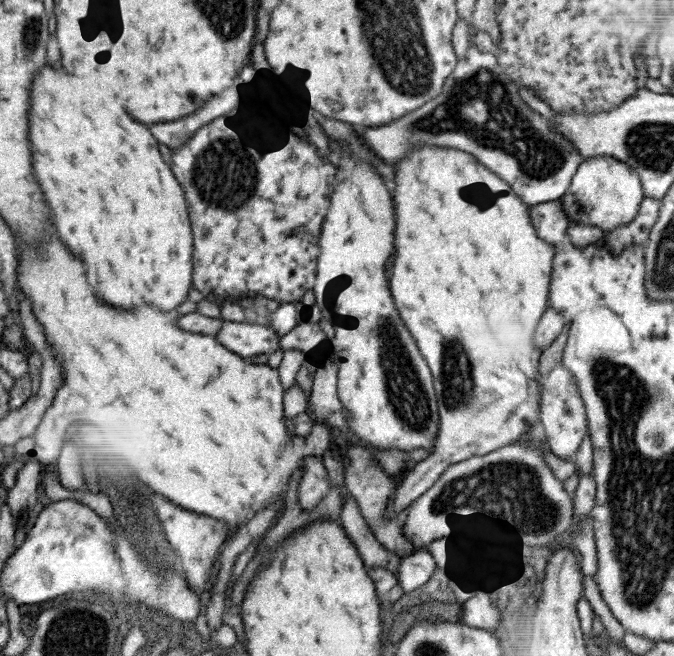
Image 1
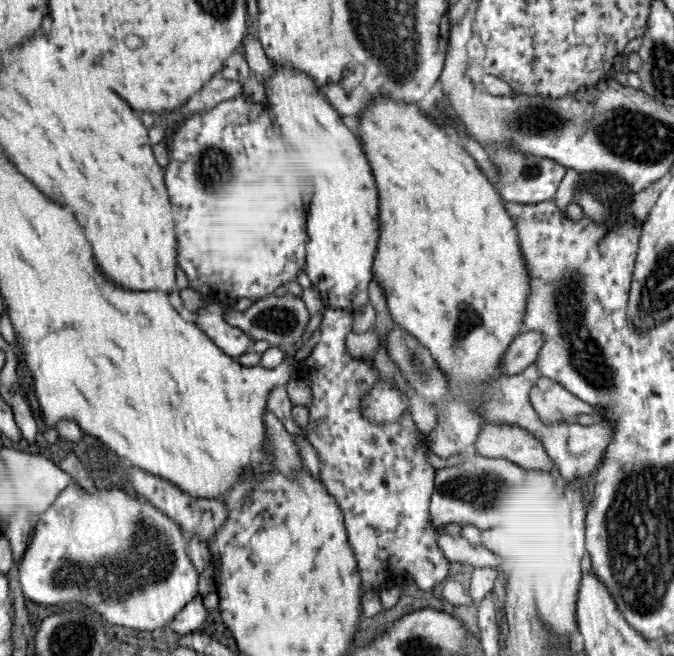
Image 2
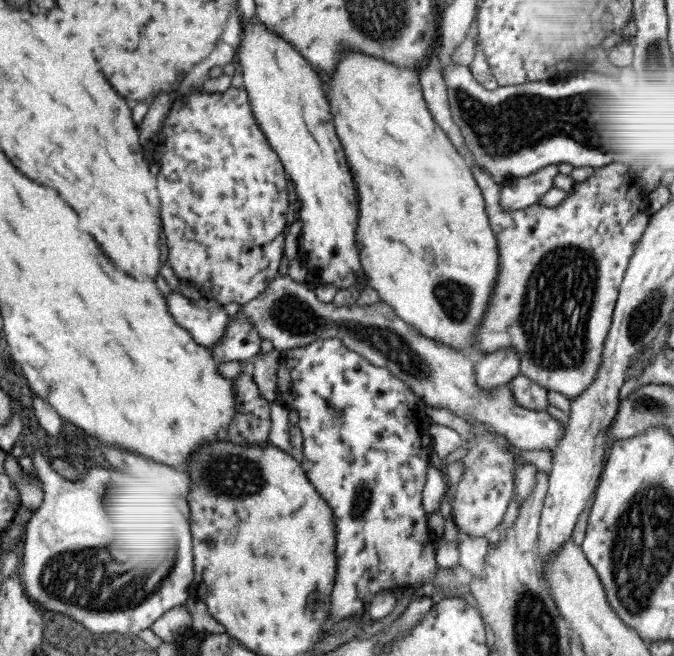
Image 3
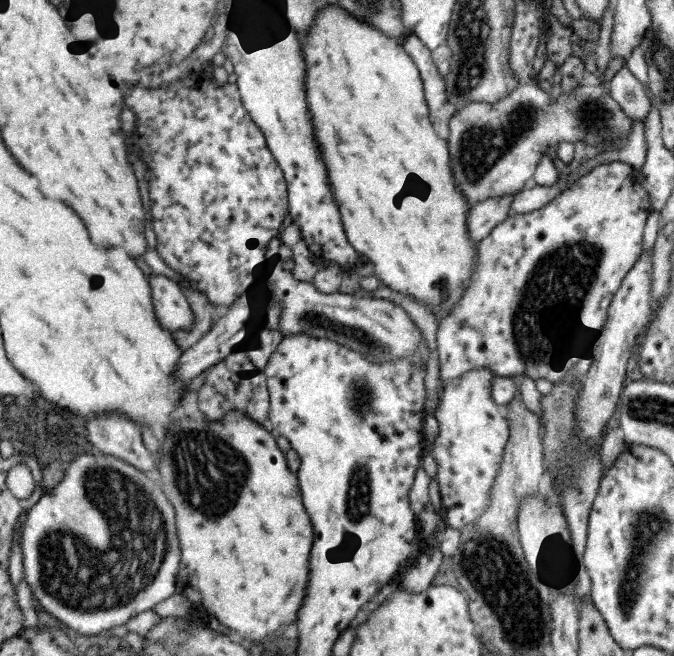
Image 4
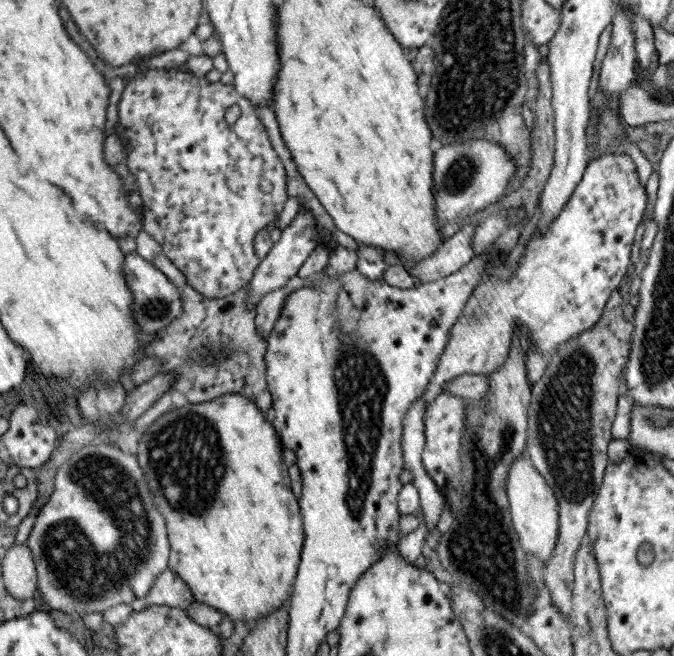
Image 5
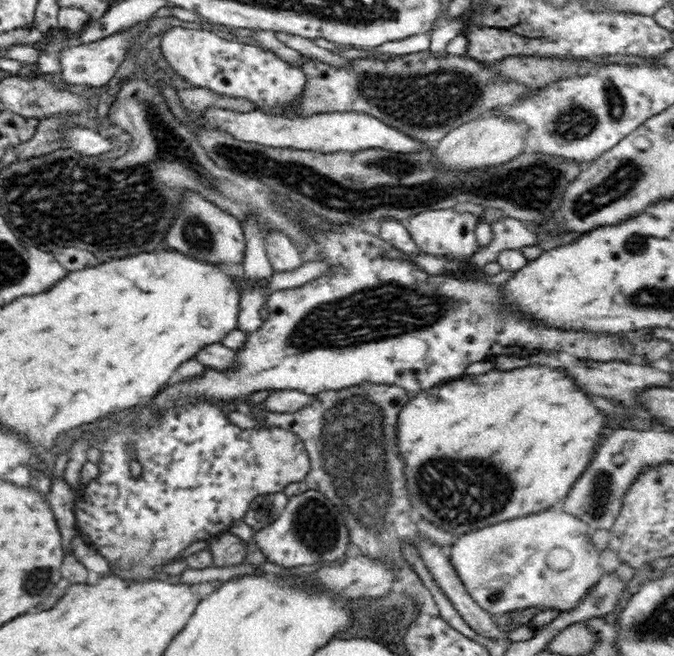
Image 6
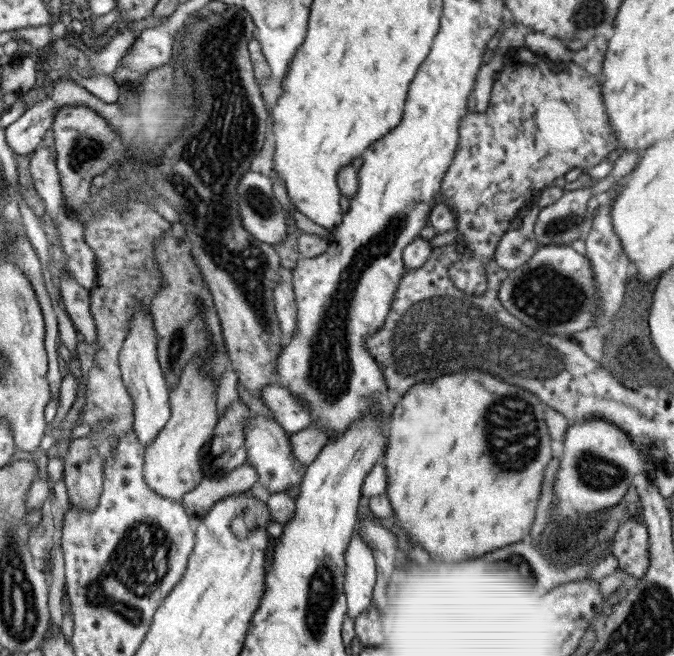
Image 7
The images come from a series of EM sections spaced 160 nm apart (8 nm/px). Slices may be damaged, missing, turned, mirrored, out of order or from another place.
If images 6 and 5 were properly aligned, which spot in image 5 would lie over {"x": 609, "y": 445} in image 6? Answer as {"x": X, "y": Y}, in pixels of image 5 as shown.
{"x": 214, "y": 597}

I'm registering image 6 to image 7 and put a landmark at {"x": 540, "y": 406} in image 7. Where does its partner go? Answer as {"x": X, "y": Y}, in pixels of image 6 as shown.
{"x": 420, "y": 530}

